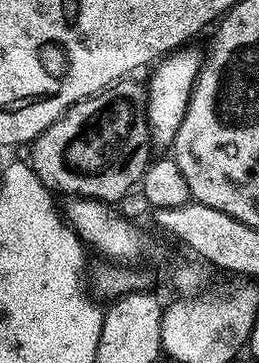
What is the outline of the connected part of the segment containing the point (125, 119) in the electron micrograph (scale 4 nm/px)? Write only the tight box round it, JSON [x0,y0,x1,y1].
[30,77,150,205]

